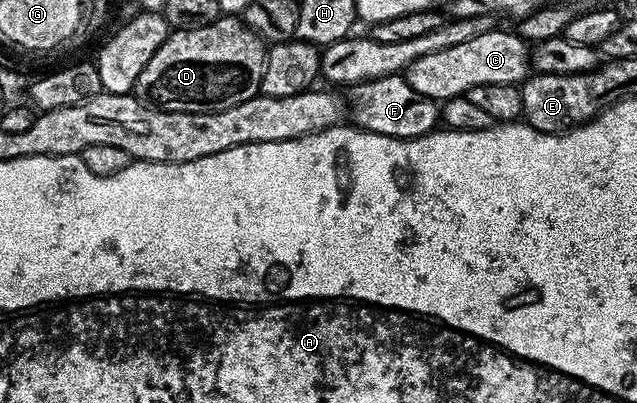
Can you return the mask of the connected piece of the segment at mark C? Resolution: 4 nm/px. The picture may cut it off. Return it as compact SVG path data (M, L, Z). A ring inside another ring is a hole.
M497 27L486 35L478 35L478 39L469 39L459 47L446 47L446 51L434 51L434 55L414 59L406 70L410 87L443 103L452 97L465 96L470 87L482 87L486 83L520 85L530 73L530 49L515 31L503 33L502 29Z

